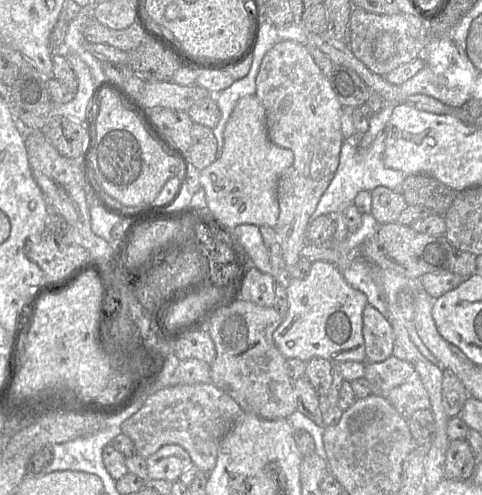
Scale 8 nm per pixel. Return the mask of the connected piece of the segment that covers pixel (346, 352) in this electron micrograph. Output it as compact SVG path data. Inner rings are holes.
M316 260L304 279L290 277L287 284L288 311L273 332L273 340L286 358L298 358L307 362L312 358L323 358L334 364L345 361L366 362L363 337L363 310L368 304L366 295L351 287L333 263Z

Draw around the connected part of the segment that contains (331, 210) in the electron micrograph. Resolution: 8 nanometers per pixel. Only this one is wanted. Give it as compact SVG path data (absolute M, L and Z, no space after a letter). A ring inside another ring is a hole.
M381 132L366 148L360 148L356 139L344 139L340 152L340 161L337 170L322 194L315 211L310 216L310 222L320 215L340 215L353 203L356 195L363 190L372 191L378 186L399 191L406 174L399 170L387 168L383 164L382 155L385 148L385 133Z

